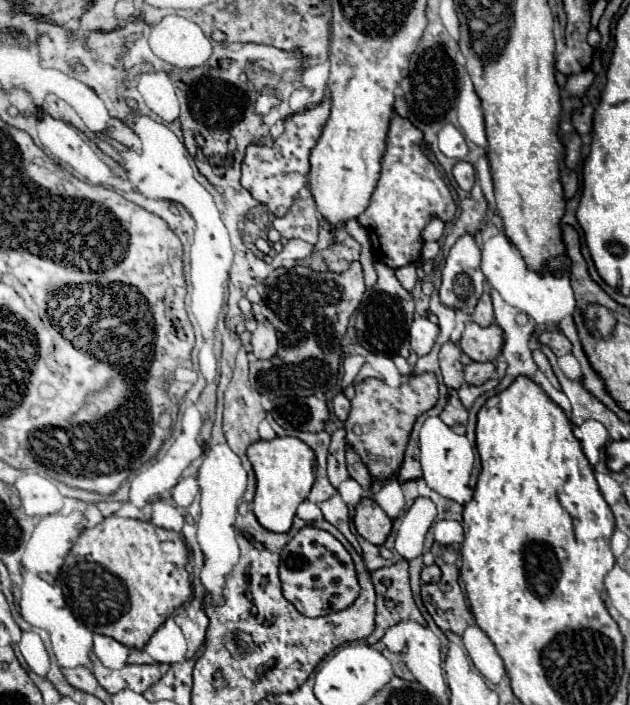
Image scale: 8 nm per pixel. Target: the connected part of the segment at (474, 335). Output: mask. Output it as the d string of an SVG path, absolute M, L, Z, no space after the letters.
M474 321L466 323L460 347L472 361L494 361L496 355L500 353L500 345L502 345L502 333L498 325L480 327Z

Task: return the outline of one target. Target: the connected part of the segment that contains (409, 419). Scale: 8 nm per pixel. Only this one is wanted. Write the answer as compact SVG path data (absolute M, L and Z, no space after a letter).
M432 373L410 375L408 381L396 389L388 387L384 381L374 377L364 379L356 385L356 397L352 399L352 409L344 423L346 445L350 445L360 455L374 479L388 479L392 473L400 469L404 449L416 417L434 407L436 399L438 381Z

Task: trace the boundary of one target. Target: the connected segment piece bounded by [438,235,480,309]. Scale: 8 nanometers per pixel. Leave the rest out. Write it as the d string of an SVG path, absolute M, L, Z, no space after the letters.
M472 235L460 237L450 249L446 265L442 269L442 285L438 289L442 305L452 309L466 309L468 301L460 301L452 291L452 279L458 273L468 273L472 277L472 283L476 281L476 273L480 273L480 247L476 245L476 239Z

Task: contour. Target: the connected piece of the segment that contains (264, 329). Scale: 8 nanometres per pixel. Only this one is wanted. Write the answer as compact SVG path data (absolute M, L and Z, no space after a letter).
M260 321L256 331L252 333L252 347L256 359L272 359L278 349L278 339L276 339L276 329L268 321Z

